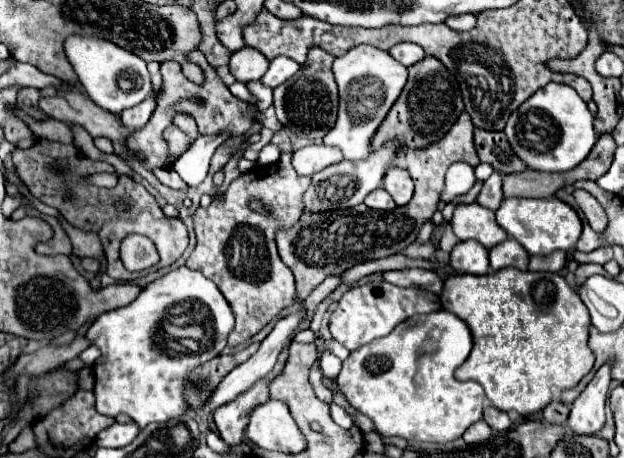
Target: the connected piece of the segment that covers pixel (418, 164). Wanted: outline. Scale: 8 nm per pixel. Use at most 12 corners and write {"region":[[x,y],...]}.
{"region":[[466,112],[406,152],[392,212],[304,212],[278,230],[298,302],[326,276],[398,254],[436,212],[454,162],[480,164]]}

